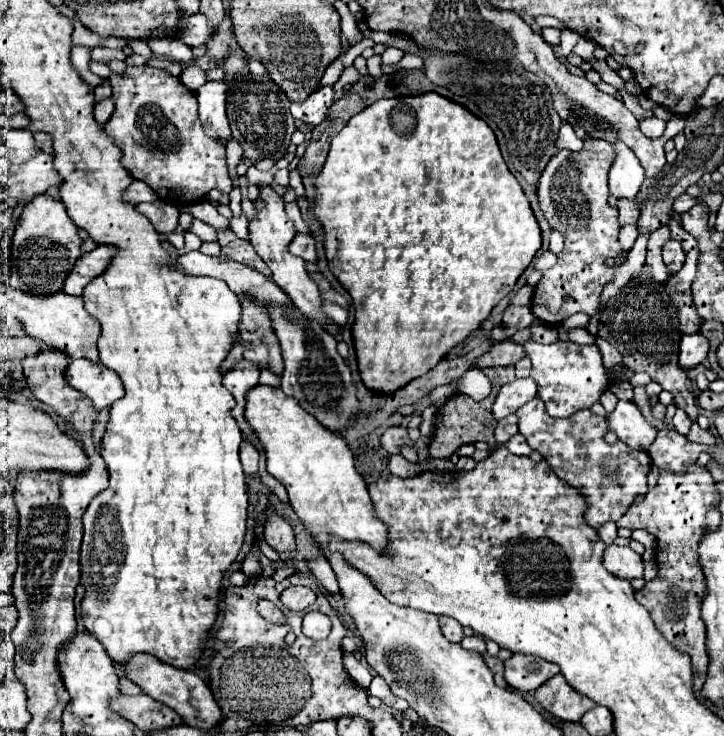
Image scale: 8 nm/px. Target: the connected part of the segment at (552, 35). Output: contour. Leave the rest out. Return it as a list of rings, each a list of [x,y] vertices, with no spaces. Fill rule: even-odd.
[[[544,27],[542,29],[542,39],[548,43],[548,45],[552,45],[552,47],[556,47],[556,45],[560,45],[560,29],[554,29],[554,27]]]

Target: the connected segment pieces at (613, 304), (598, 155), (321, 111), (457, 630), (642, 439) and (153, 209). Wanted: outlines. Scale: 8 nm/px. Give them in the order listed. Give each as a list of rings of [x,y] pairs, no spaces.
[[[642,267],[622,289],[616,297],[608,299],[604,305],[604,311],[600,313],[598,323],[598,337],[606,339],[610,345],[614,345],[622,357],[624,365],[632,371],[644,371],[652,377],[652,381],[660,383],[666,391],[674,395],[674,401],[680,409],[688,413],[692,421],[698,417],[698,405],[694,397],[694,389],[690,379],[686,377],[686,371],[678,367],[678,343],[680,343],[680,331],[678,331],[678,319],[670,305],[670,297],[664,289],[664,283],[654,281],[650,267]]]
[[[584,139],[584,149],[574,153],[568,149],[558,151],[550,163],[546,165],[540,185],[538,185],[538,201],[540,209],[546,219],[550,219],[550,227],[558,229],[564,235],[564,249],[558,253],[558,261],[554,267],[550,267],[540,283],[534,289],[534,299],[532,299],[532,313],[542,321],[552,327],[560,327],[570,315],[574,313],[588,313],[596,315],[600,309],[600,293],[604,285],[614,281],[616,269],[610,269],[604,265],[606,257],[622,255],[622,245],[618,243],[618,209],[610,207],[608,199],[610,193],[608,188],[608,171],[614,161],[614,149],[610,143],[602,139]]]
[[[322,87],[318,91],[314,91],[306,101],[292,103],[290,111],[296,119],[300,119],[304,123],[320,125],[328,113],[330,105],[332,105],[332,97],[334,97],[332,87]]]
[[[438,617],[438,619],[440,619],[438,623],[440,623],[440,629],[442,629],[444,637],[446,637],[448,641],[460,643],[462,637],[464,637],[464,633],[462,633],[462,625],[460,625],[458,621],[450,619],[450,617]]]
[[[618,401],[616,409],[610,415],[608,421],[610,431],[618,435],[624,443],[628,443],[632,449],[642,449],[648,451],[650,443],[656,439],[656,427],[652,427],[640,409],[632,401]]]
[[[152,201],[152,203],[140,203],[136,209],[150,219],[154,229],[158,233],[172,233],[178,227],[178,207],[166,201]]]

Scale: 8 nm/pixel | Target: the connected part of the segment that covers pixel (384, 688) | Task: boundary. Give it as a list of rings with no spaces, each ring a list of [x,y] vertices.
[[[378,675],[372,679],[372,685],[368,687],[368,691],[370,691],[370,695],[378,697],[384,705],[388,705],[392,709],[398,709],[398,711],[406,711],[408,709],[408,703],[404,699],[394,697],[394,693],[388,689],[388,685],[384,683],[384,679],[378,677]]]

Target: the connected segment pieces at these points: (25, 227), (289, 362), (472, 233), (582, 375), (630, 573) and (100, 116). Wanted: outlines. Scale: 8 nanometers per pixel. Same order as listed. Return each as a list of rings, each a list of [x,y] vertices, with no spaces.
[[[38,195],[30,203],[26,203],[20,221],[16,223],[16,231],[10,245],[10,285],[36,295],[52,295],[62,289],[66,275],[74,267],[76,259],[82,255],[80,251],[78,227],[68,217],[62,201],[52,199],[50,195]]]
[[[278,307],[268,311],[272,319],[272,327],[280,339],[284,373],[282,373],[282,391],[290,397],[296,397],[300,405],[312,413],[324,427],[334,433],[346,429],[348,421],[358,411],[356,387],[352,383],[352,375],[342,357],[338,357],[336,341],[332,335],[326,335],[324,327],[312,319],[286,319]]]
[[[438,93],[380,99],[366,107],[362,113],[354,115],[348,121],[348,125],[332,139],[326,163],[320,175],[314,179],[314,187],[316,197],[312,211],[324,229],[324,249],[328,267],[334,273],[334,277],[342,283],[342,287],[350,293],[356,309],[352,339],[360,379],[370,391],[382,391],[382,395],[390,395],[390,391],[398,391],[398,387],[404,387],[406,383],[410,383],[410,379],[426,375],[426,371],[438,365],[438,359],[444,359],[474,329],[478,329],[486,321],[494,305],[512,291],[516,279],[524,273],[524,269],[530,265],[530,261],[542,245],[540,227],[532,213],[532,207],[516,177],[508,171],[494,131],[482,119],[474,117],[468,109],[454,101],[448,101]]]
[[[530,340],[524,343],[524,347],[526,356],[532,363],[530,377],[536,381],[538,397],[546,403],[546,411],[552,417],[570,417],[580,409],[590,409],[608,389],[610,377],[606,375],[606,369],[602,365],[602,353],[598,351],[596,345],[582,347],[570,341],[556,341],[542,345]]]
[[[608,545],[604,553],[604,567],[622,579],[640,579],[644,575],[644,563],[638,553],[634,553],[630,547],[618,547]]]
[[[102,99],[102,101],[98,101],[98,103],[96,103],[96,109],[94,109],[96,121],[98,121],[100,125],[104,125],[104,123],[110,119],[112,111],[114,111],[114,103],[112,103],[112,99]]]

